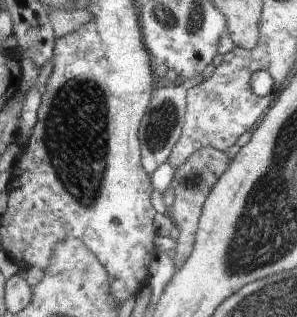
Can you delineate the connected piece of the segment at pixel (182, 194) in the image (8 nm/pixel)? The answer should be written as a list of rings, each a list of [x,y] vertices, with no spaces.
[[[202,148],[196,150],[180,167],[175,171],[171,187],[174,189],[174,203],[168,210],[171,221],[180,231],[177,238],[176,254],[173,258],[175,263],[175,273],[192,253],[195,244],[195,231],[198,229],[200,211],[202,204],[206,201],[210,190],[213,188],[218,178],[227,170],[231,163],[231,157],[220,150],[214,148]]]

